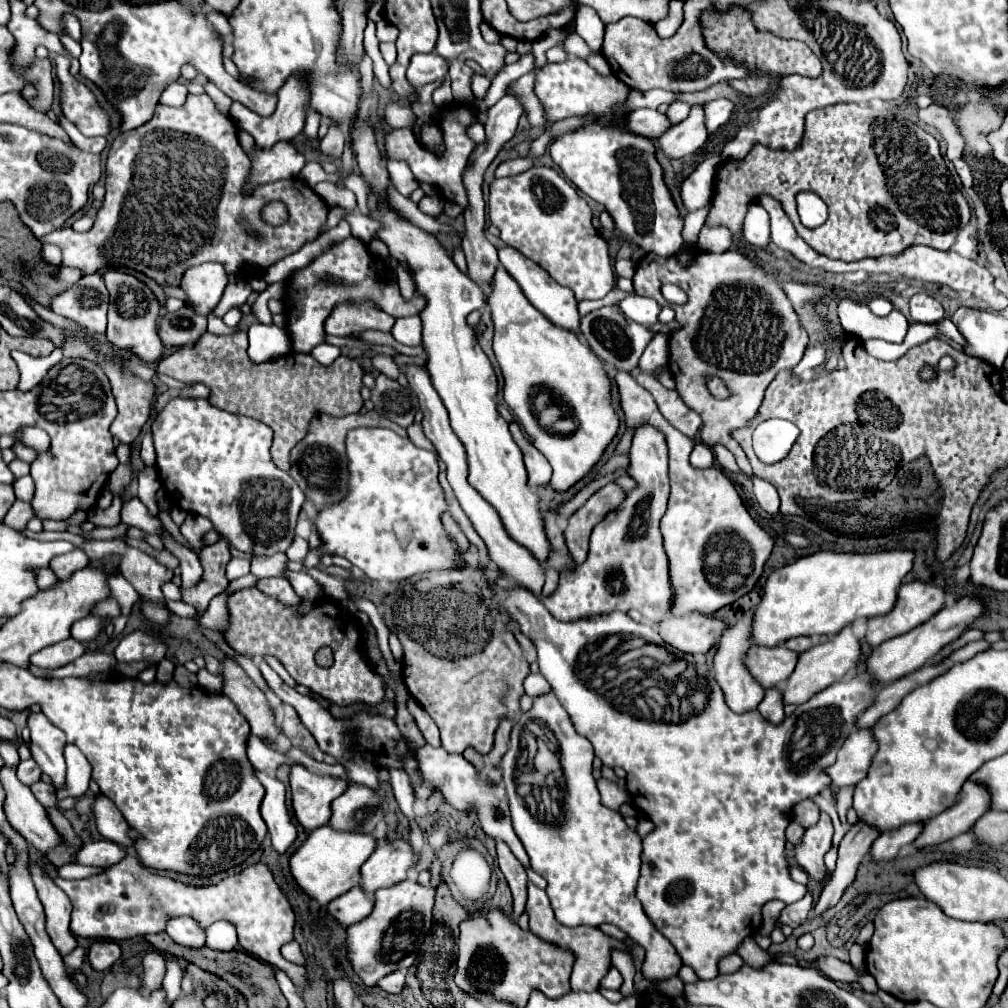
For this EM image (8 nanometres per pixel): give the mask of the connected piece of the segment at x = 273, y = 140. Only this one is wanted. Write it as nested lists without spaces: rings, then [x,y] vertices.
[[[290,77],[284,87],[278,91],[278,109],[274,111],[274,115],[270,117],[260,117],[256,113],[252,113],[250,109],[246,109],[242,103],[232,103],[230,107],[230,117],[234,119],[234,123],[238,123],[240,129],[248,131],[256,145],[260,149],[270,149],[272,145],[280,143],[280,141],[292,141],[294,137],[298,137],[304,129],[304,119],[306,119],[306,105],[308,105],[308,93],[302,85],[300,77]]]

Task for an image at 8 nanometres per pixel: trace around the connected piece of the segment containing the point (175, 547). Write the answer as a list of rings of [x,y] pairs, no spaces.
[[[166,529],[162,531],[160,539],[162,539],[164,547],[166,547],[174,557],[180,559],[182,585],[184,585],[184,587],[190,587],[192,583],[196,583],[196,581],[200,579],[200,575],[202,575],[202,567],[200,567],[200,561],[198,561],[198,557],[196,557],[196,553],[190,551],[188,547],[180,545],[180,543],[178,543]]]

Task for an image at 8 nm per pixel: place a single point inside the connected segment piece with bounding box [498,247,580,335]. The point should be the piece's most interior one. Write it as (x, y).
(555, 302)

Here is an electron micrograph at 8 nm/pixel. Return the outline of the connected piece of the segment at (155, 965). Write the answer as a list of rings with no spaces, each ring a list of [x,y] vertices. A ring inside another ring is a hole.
[[[150,951],[144,957],[144,975],[142,975],[142,983],[140,983],[140,995],[150,997],[150,993],[158,991],[162,985],[162,979],[166,975],[166,961],[162,957],[162,953],[158,951]]]

